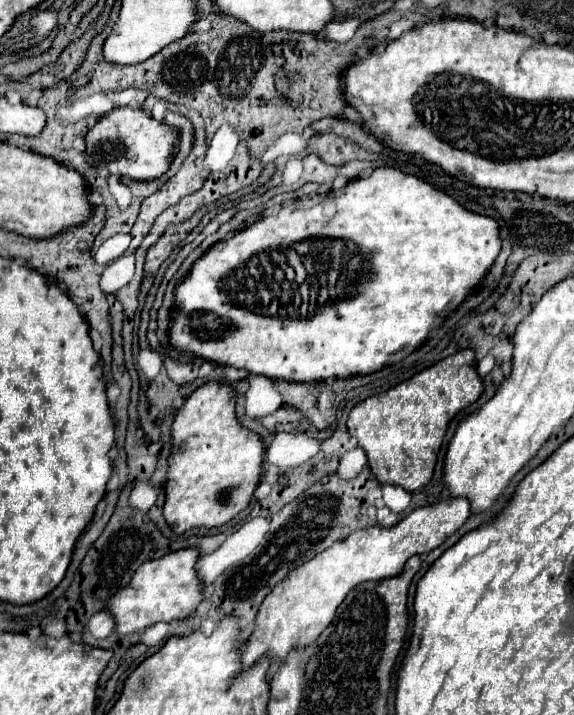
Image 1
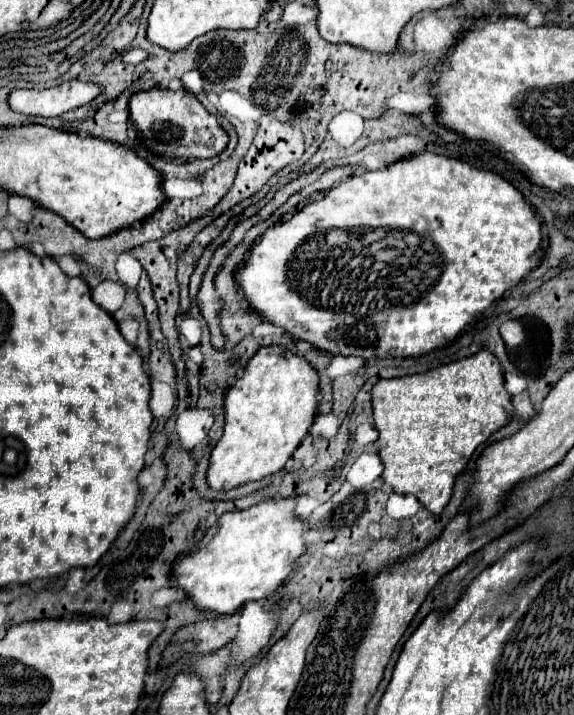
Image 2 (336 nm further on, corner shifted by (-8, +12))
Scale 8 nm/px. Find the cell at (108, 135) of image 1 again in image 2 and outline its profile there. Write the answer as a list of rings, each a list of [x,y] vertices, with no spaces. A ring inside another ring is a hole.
[[[152,88],[148,92],[136,92],[130,98],[130,122],[140,142],[146,142],[146,148],[152,148],[152,152],[156,148],[156,154],[166,158],[212,158],[228,144],[228,134],[220,128],[216,116],[212,116],[188,90]]]

